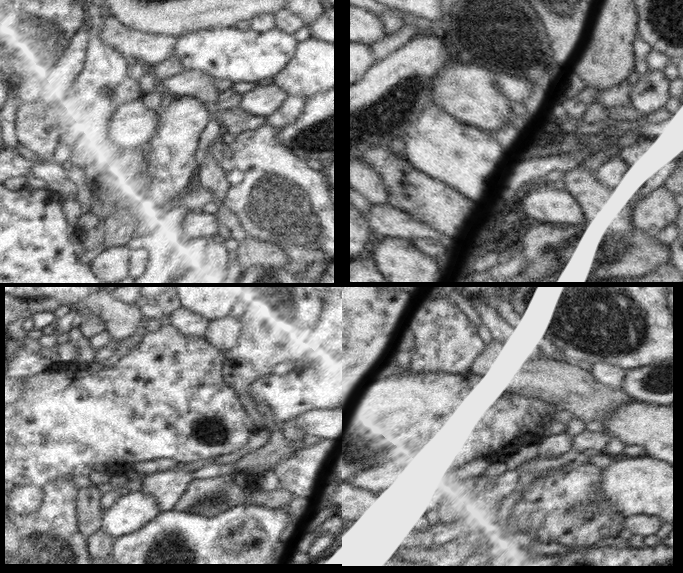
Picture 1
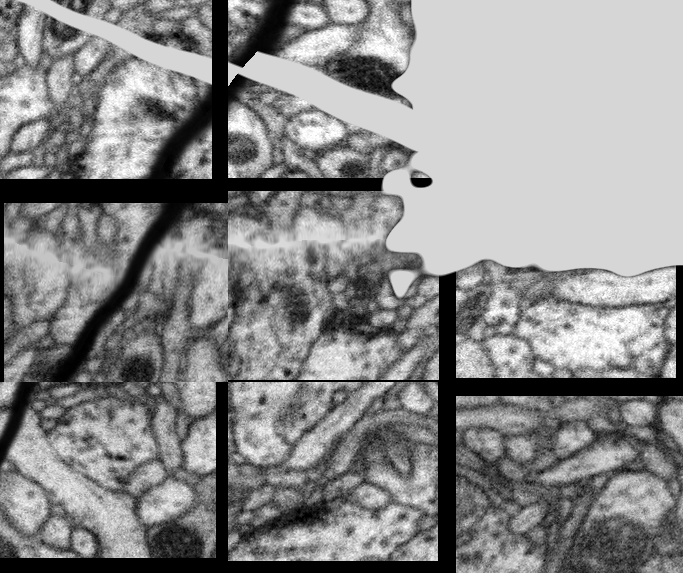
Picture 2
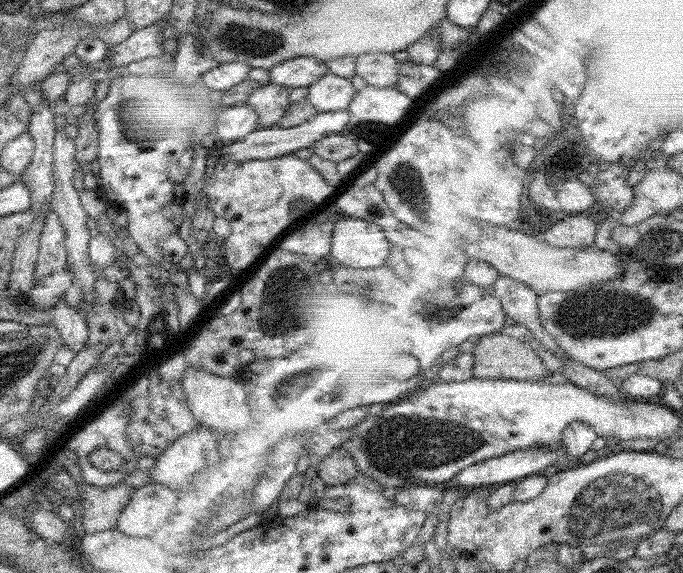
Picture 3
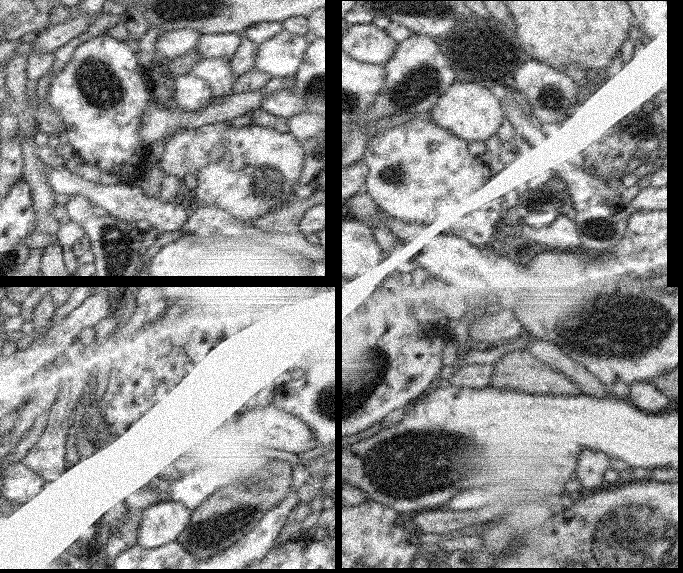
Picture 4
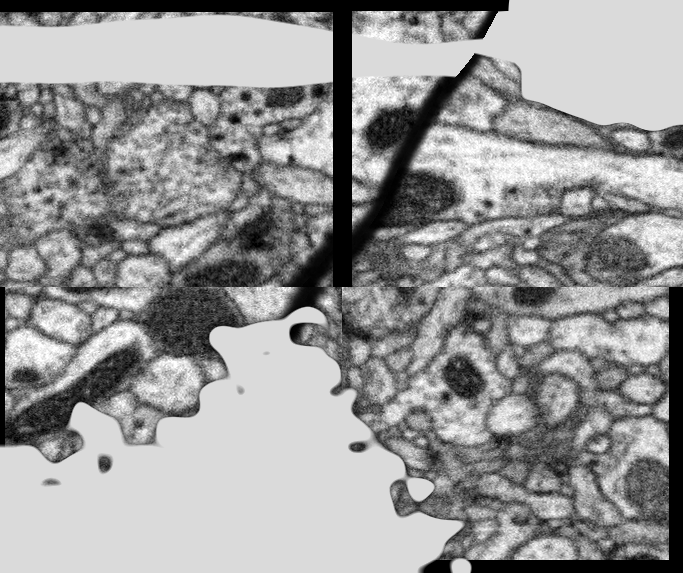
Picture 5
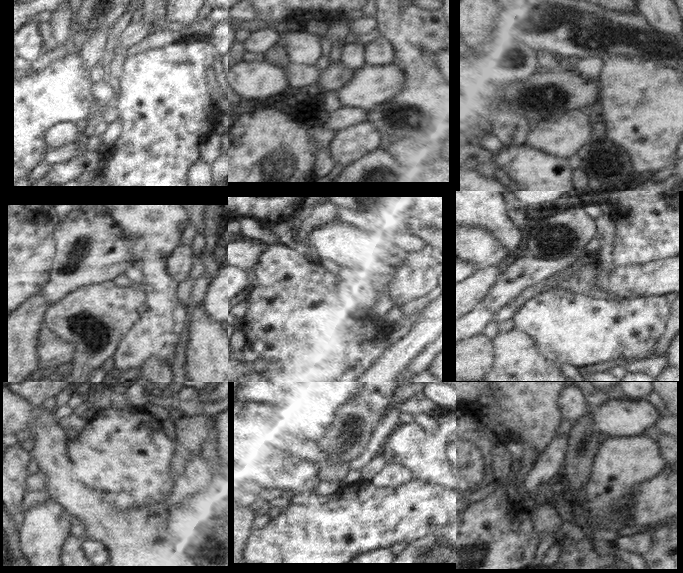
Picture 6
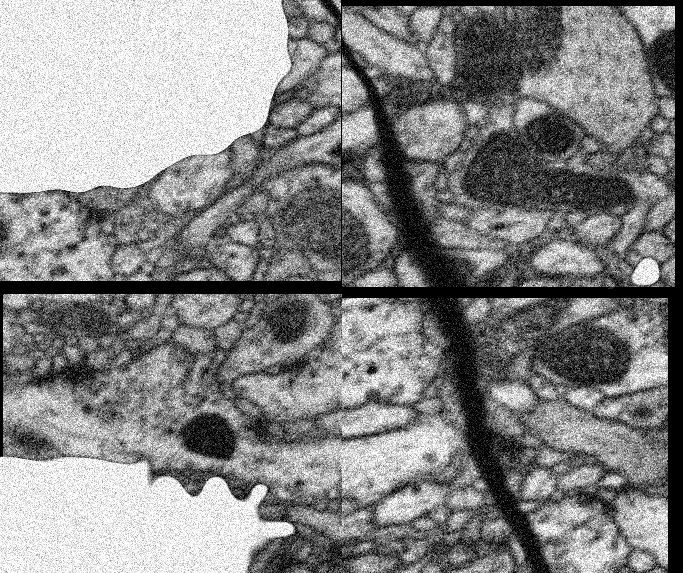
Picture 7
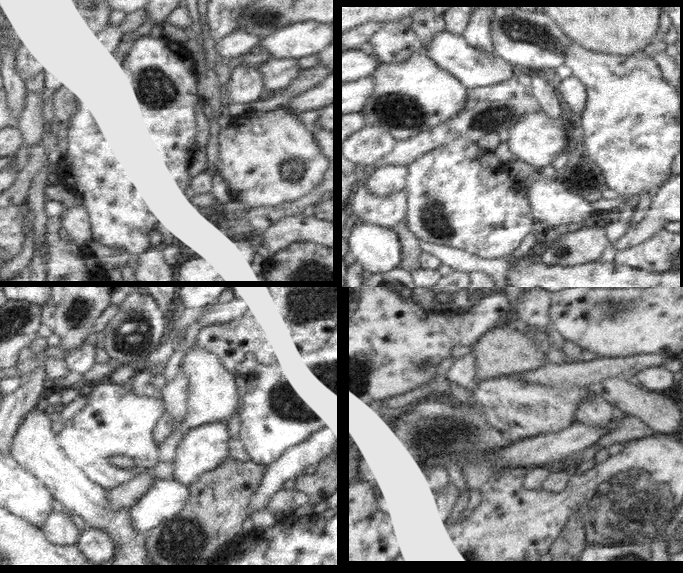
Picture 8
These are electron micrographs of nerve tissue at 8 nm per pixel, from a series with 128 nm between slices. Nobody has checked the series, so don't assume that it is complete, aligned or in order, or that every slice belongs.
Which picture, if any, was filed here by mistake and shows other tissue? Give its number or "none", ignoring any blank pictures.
none

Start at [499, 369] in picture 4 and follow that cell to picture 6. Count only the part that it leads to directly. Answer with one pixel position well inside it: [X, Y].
[471, 359]

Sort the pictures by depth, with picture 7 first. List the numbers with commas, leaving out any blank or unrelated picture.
7, 1, 5, 4, 3, 8, 2, 6

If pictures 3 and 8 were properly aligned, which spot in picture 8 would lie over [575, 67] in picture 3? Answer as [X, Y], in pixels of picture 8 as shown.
[584, 97]

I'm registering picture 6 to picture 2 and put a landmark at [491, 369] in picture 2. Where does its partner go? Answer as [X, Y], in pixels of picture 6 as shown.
[504, 362]

